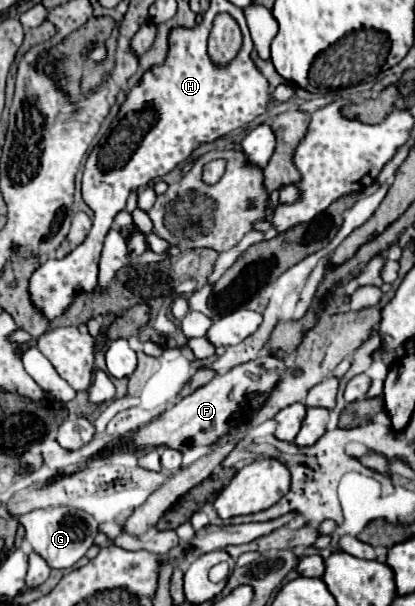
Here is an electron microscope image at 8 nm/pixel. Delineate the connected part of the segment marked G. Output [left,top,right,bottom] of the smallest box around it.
[18,506,98,568]

